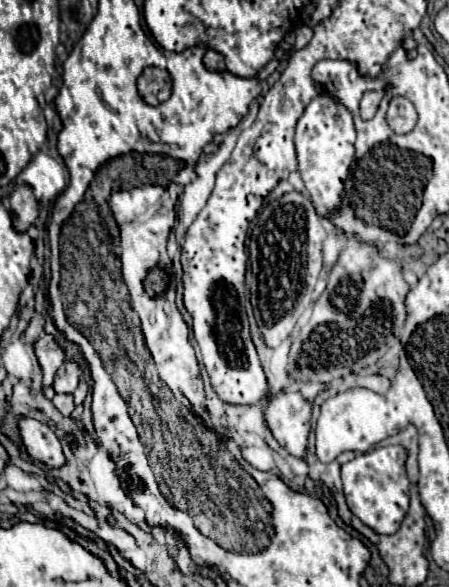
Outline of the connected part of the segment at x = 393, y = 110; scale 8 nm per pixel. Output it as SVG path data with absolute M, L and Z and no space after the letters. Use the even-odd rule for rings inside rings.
M392 98L388 106L388 120L390 128L398 134L406 134L416 126L416 110L414 104L406 98Z

